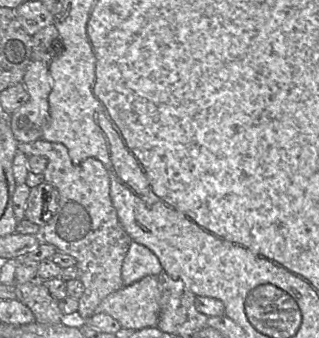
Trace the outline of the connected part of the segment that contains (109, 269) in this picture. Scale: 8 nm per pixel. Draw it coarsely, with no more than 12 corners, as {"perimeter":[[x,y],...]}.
{"perimeter":[[66,146],[19,152],[48,160],[59,205],[41,242],[76,260],[76,321],[124,287],[132,239],[103,163],[75,164]]}

